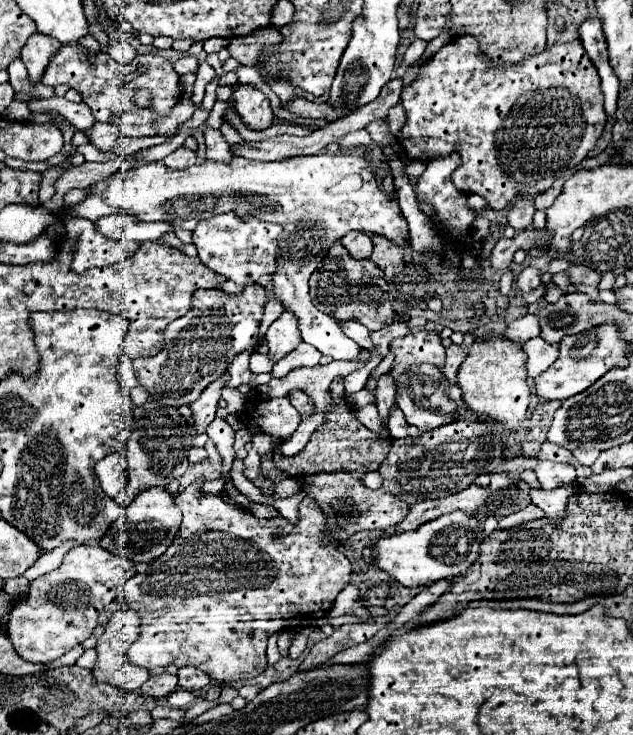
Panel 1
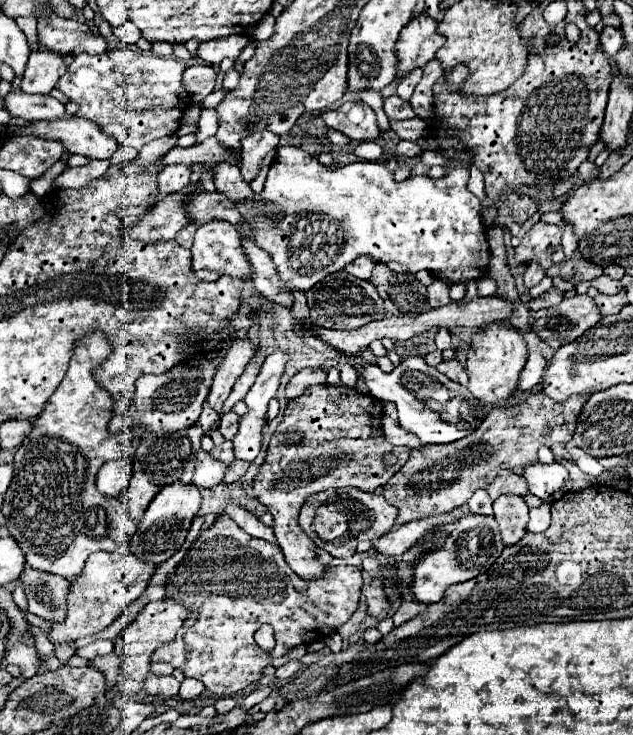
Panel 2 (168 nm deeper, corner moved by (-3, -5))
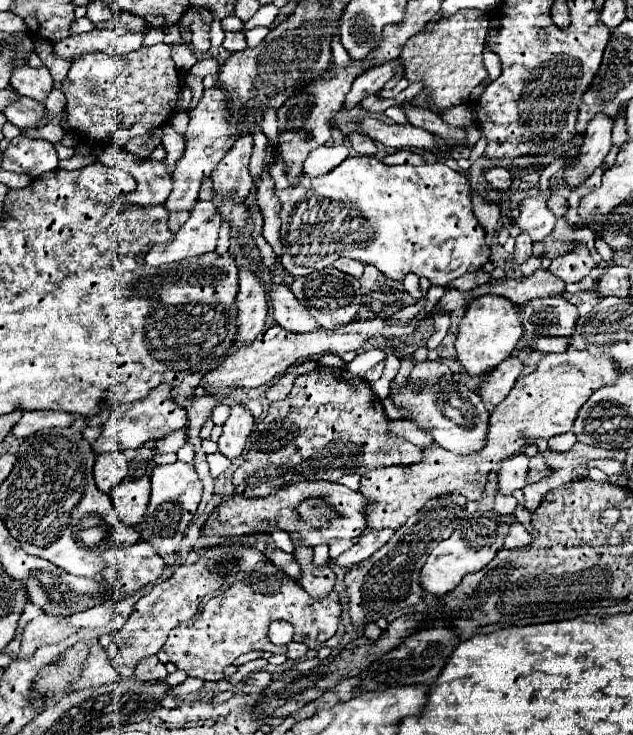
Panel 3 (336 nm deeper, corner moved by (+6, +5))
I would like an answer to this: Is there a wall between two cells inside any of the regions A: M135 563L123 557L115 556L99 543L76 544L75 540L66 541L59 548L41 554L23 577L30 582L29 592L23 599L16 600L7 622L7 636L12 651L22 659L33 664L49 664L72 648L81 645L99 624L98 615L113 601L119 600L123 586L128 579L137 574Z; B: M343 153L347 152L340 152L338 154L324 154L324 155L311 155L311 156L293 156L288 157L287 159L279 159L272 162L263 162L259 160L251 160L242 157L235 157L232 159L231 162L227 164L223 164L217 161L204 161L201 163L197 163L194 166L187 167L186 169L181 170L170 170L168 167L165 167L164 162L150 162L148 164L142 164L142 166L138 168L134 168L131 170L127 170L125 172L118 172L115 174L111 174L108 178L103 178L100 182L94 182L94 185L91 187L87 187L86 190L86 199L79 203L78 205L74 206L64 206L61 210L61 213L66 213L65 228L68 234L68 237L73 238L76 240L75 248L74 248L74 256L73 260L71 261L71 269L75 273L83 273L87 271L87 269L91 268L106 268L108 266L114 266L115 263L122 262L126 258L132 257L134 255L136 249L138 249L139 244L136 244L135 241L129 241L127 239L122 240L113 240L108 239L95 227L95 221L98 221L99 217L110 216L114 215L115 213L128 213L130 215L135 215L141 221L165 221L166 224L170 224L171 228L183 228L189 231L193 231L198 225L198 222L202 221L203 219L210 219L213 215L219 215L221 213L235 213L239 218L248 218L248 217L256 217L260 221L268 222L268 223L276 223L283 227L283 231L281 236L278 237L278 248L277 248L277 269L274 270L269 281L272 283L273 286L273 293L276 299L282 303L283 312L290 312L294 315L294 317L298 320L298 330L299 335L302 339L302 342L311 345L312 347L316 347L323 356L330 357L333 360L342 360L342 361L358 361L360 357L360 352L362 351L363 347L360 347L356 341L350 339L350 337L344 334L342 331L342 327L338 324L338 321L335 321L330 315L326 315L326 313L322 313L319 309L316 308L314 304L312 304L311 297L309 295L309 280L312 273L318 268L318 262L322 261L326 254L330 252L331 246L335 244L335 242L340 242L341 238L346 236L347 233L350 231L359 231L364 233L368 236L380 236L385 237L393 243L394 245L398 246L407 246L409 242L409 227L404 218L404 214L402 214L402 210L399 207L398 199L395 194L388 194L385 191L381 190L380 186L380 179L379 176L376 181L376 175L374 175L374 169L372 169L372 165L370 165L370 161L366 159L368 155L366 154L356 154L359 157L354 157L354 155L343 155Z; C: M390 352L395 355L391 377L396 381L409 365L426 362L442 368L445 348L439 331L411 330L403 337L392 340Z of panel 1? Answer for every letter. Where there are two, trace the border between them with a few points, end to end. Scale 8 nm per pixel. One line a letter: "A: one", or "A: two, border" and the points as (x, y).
A: two, border (76, 545), (69, 547), (65, 551), (66, 553), (62, 557), (60, 564), (31, 581)
B: two, border (66, 217), (76, 215), (94, 222)
C: one

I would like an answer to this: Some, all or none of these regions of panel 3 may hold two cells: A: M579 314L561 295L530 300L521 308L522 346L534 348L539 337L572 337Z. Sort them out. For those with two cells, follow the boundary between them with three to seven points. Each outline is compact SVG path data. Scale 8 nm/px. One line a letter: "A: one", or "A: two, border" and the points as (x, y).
A: one

